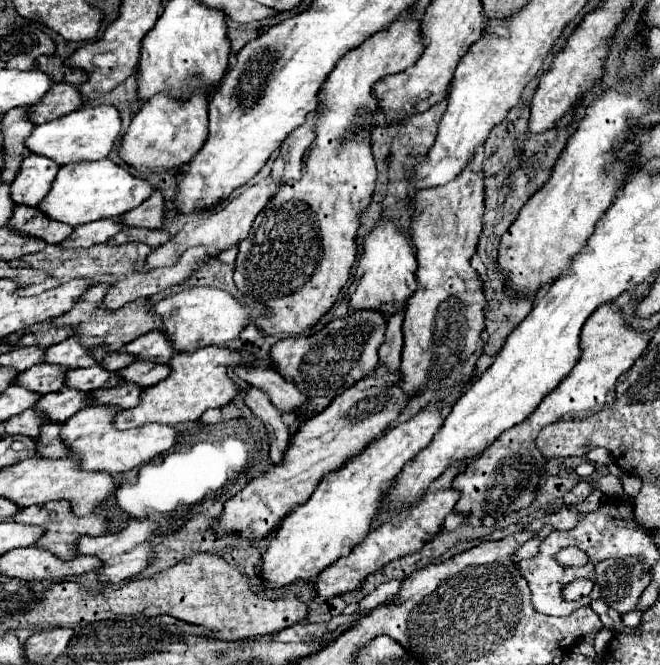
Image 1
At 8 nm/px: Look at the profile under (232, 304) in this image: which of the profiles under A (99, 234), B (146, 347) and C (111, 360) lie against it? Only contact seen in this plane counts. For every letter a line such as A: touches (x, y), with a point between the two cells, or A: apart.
A: apart
B: touches (168, 338)
C: apart

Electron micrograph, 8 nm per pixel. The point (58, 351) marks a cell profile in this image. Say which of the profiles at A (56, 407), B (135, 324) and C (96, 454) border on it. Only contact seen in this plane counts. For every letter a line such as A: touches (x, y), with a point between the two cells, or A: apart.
A: apart
B: touches (82, 341)
C: apart

